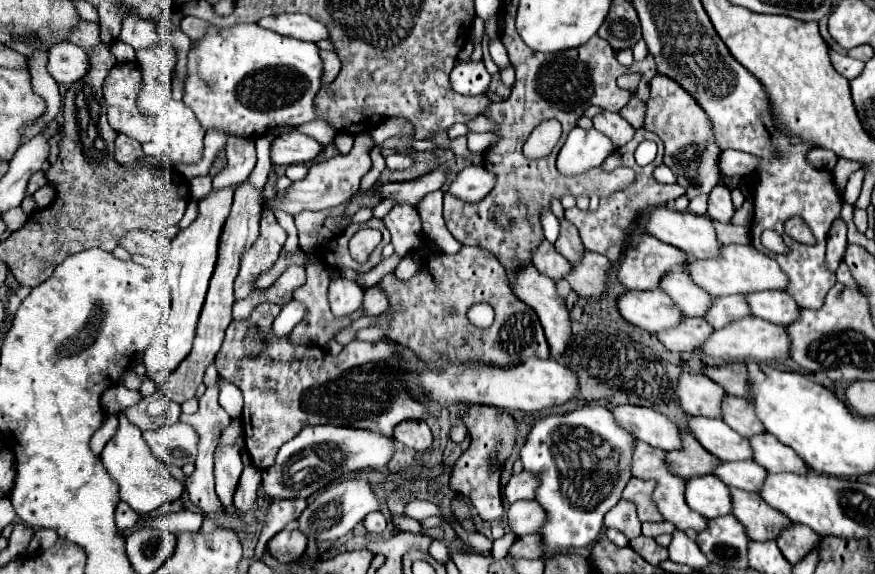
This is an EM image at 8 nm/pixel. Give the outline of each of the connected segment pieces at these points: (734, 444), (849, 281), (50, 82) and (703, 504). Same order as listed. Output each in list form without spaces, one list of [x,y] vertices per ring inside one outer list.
[[[692,416],[690,432],[710,454],[720,458],[722,462],[752,460],[752,446],[748,438],[742,438],[720,418],[716,420],[716,418]]]
[[[842,262],[842,264],[838,266],[838,270],[836,270],[836,278],[838,278],[840,284],[850,286],[850,288],[856,288],[856,282],[854,282],[854,278],[852,278],[852,274],[850,274],[850,268],[848,268],[844,262]]]
[[[36,54],[30,58],[30,62],[32,62],[32,90],[36,90],[36,94],[40,94],[46,100],[48,110],[42,114],[40,120],[36,120],[32,126],[28,126],[28,130],[24,132],[24,142],[30,140],[32,136],[36,136],[38,130],[42,130],[46,126],[46,122],[54,120],[54,116],[62,108],[58,84],[54,82],[54,78],[46,70],[46,62],[48,62],[46,54]]]
[[[714,474],[688,480],[686,502],[694,512],[706,518],[718,518],[732,512],[730,488]]]

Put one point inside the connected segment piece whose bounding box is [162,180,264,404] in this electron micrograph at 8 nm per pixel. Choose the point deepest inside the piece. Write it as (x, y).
(242, 228)

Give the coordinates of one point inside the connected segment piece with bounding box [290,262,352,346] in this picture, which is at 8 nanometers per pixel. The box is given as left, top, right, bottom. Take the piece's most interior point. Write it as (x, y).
(319, 326)

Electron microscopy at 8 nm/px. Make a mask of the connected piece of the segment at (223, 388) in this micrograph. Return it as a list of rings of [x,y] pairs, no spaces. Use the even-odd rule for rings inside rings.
[[[220,378],[220,406],[232,416],[238,418],[242,414],[242,392],[236,384]]]

